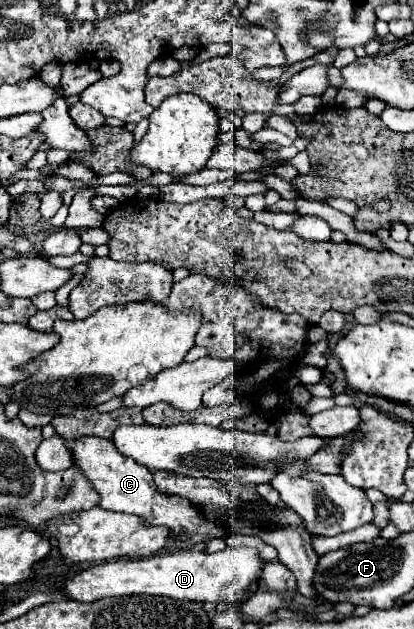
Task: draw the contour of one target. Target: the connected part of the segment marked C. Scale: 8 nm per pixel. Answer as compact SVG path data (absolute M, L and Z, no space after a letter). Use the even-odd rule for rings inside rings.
M87 436L87 440L77 440L77 444L73 446L73 458L75 466L89 476L95 490L99 492L101 508L137 514L153 526L167 526L171 530L171 538L179 538L191 544L205 544L211 538L227 536L227 530L221 524L215 524L215 520L207 520L199 508L187 502L187 498L159 492L151 472L145 466L131 460L129 456L119 454L111 440L99 440L93 436Z

